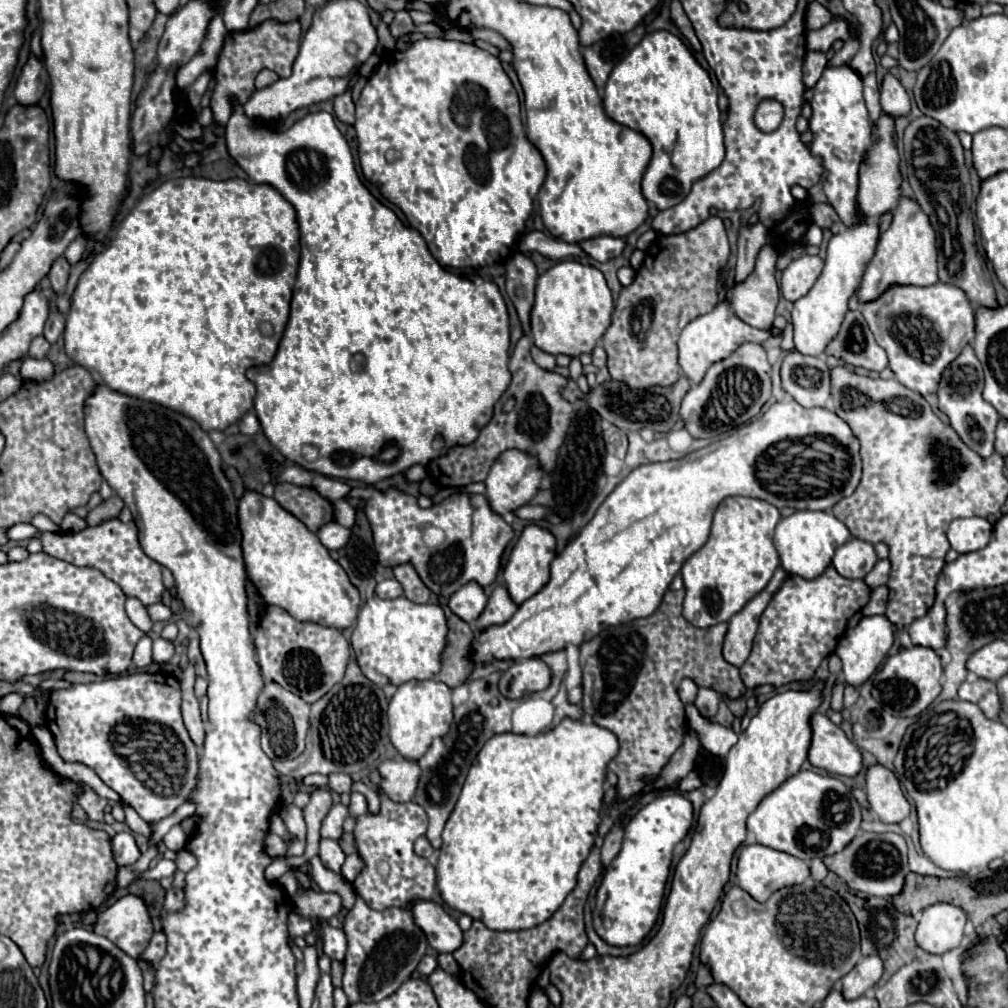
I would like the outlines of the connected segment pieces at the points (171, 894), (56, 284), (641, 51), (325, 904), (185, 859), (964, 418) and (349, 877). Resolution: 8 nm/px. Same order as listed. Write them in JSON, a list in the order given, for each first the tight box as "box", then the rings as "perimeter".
[{"box":[164,889,184,911],"perimeter":[[[170,889],[170,891],[166,893],[166,903],[164,903],[164,909],[168,909],[168,911],[178,911],[182,905],[184,905],[184,895],[182,895],[182,889]]]},{"box":[48,255,70,293],"perimeter":[[[60,255],[60,257],[52,263],[50,273],[48,273],[52,287],[54,287],[58,293],[60,293],[60,291],[64,291],[66,281],[68,281],[68,273],[70,273],[70,263],[66,261],[66,257],[64,257],[64,255]]]},{"box":[603,31,724,211],"perimeter":[[[654,31],[654,33],[646,35],[646,37],[622,59],[622,63],[618,63],[618,65],[612,69],[612,73],[610,73],[610,77],[608,77],[608,83],[606,83],[603,91],[603,107],[604,111],[606,111],[606,115],[608,115],[610,119],[614,119],[616,123],[620,123],[620,125],[624,125],[624,127],[630,127],[630,129],[642,133],[642,135],[652,143],[652,147],[654,147],[654,157],[650,159],[650,165],[648,165],[648,169],[646,169],[646,173],[644,173],[644,179],[642,179],[642,195],[644,195],[646,201],[654,203],[658,211],[666,211],[666,209],[678,205],[678,203],[688,195],[692,183],[698,181],[698,179],[702,179],[704,175],[708,175],[708,173],[710,173],[712,169],[716,169],[716,167],[722,163],[722,159],[724,159],[724,135],[722,135],[722,123],[720,123],[720,111],[718,111],[718,89],[712,85],[708,71],[700,67],[700,63],[698,63],[698,61],[694,59],[694,55],[688,51],[688,47],[682,43],[682,39],[678,39],[678,35],[674,35],[674,33],[670,33],[670,31]]]},{"box":[292,889,342,919],"perimeter":[[[298,889],[298,893],[292,897],[294,911],[308,917],[308,919],[330,919],[340,913],[342,899],[338,893],[324,893],[324,891],[304,891]]]},{"box":[176,849,196,871],"perimeter":[[[182,849],[182,851],[178,851],[178,855],[176,855],[176,867],[180,869],[180,871],[190,871],[194,865],[196,865],[196,859],[186,851],[186,849]]]},{"box":[938,345,1000,457],"perimeter":[[[966,345],[962,353],[946,367],[938,387],[938,399],[940,399],[940,411],[948,415],[950,425],[958,431],[964,443],[972,447],[978,455],[990,457],[994,453],[994,431],[1000,415],[988,401],[982,399],[982,387],[984,387],[982,363],[976,359],[974,349]]]},{"box":[340,853,362,881],"perimeter":[[[352,853],[346,857],[344,861],[344,865],[342,865],[342,869],[340,869],[340,873],[342,873],[342,877],[346,879],[346,881],[354,881],[354,877],[362,871],[362,859],[360,859],[360,855],[358,853]]]}]

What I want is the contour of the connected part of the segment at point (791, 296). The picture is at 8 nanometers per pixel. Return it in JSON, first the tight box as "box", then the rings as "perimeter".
{"box":[780,257,824,301],"perimeter":[[[800,257],[794,259],[784,271],[780,279],[780,291],[788,301],[796,301],[808,293],[808,289],[818,279],[824,261],[820,257]]]}

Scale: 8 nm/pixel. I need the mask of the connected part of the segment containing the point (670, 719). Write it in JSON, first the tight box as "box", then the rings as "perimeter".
{"box":[580,589,744,801],"perimeter":[[[684,589],[666,591],[660,607],[650,617],[636,619],[618,627],[608,627],[594,639],[584,641],[580,645],[580,667],[582,667],[582,689],[584,689],[582,711],[596,725],[612,731],[620,743],[618,755],[608,763],[608,767],[618,775],[618,785],[616,785],[618,801],[626,801],[642,793],[648,785],[654,785],[662,767],[680,747],[684,739],[682,725],[686,725],[684,705],[678,697],[678,685],[682,679],[690,677],[696,685],[710,687],[718,695],[740,697],[744,693],[744,683],[738,675],[738,667],[730,665],[722,657],[722,643],[728,625],[720,623],[708,629],[698,629],[690,625],[682,617],[682,599],[684,599]]]}

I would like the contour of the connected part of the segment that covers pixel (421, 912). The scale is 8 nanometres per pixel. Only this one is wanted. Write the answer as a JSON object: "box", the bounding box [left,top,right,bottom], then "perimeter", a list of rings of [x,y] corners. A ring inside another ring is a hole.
{"box":[410,901,464,953],"perimeter":[[[418,901],[410,909],[418,927],[426,933],[430,947],[438,953],[454,953],[464,943],[464,931],[460,925],[436,903]]]}

